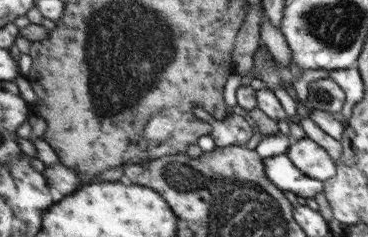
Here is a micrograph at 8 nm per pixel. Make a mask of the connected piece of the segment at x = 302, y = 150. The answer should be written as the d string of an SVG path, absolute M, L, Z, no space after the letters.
M307 136L288 145L284 154L291 159L295 167L299 168L299 171L309 176L310 179L324 182L334 178L333 161L327 157L327 153L317 143L313 143Z

